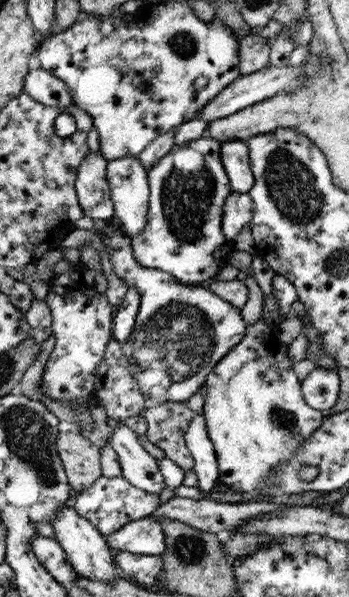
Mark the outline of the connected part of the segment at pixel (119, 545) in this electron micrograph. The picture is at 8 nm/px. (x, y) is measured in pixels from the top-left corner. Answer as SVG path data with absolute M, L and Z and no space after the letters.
M151 516L126 523L107 536L118 552L159 556L165 551L165 536L159 521Z

